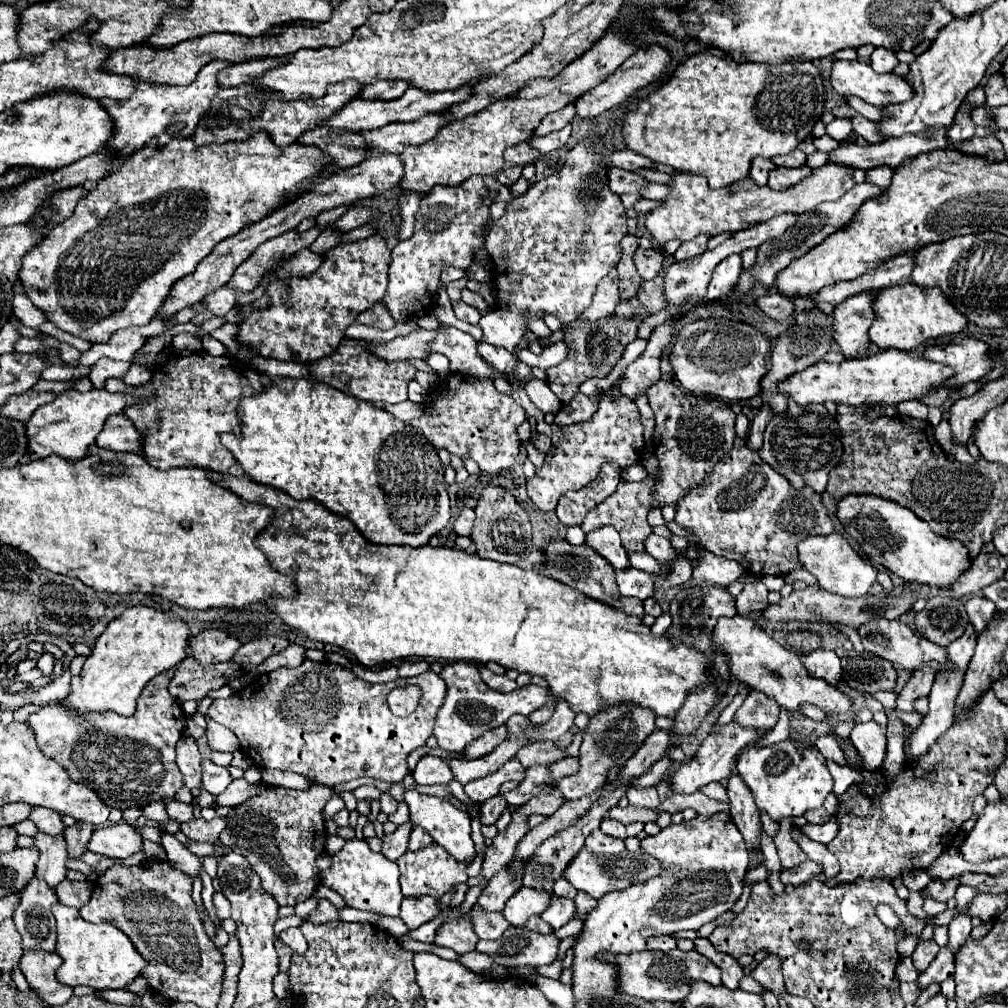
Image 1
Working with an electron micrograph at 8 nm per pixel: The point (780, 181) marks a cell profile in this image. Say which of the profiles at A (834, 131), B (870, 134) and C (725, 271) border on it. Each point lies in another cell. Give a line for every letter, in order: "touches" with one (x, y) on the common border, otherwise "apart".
A: apart
B: apart
C: apart

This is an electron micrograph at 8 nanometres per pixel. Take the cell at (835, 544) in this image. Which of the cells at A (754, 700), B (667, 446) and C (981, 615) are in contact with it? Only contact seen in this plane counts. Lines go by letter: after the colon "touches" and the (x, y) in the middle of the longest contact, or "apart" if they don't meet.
A: apart
B: apart
C: apart

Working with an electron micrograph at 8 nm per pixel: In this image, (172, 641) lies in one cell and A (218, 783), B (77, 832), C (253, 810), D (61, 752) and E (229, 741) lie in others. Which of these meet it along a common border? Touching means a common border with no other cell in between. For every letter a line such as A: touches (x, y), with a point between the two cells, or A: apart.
A: apart
B: apart
C: apart
D: touches (111, 710)
E: apart

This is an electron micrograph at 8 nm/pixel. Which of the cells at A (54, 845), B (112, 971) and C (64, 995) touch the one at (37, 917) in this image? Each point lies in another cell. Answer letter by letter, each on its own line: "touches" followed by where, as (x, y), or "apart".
A: touches (45, 881)
B: touches (55, 924)
C: touches (40, 949)

